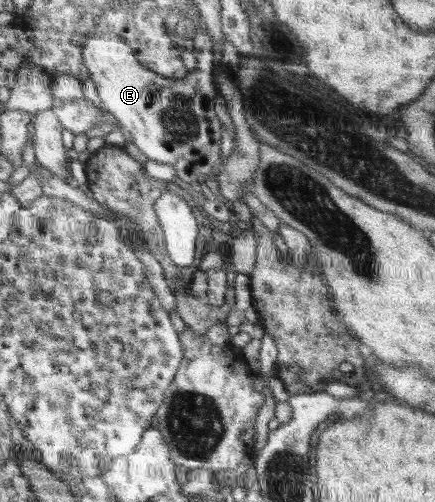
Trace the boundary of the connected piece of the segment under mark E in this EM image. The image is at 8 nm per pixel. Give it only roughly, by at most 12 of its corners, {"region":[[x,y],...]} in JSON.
{"region":[[200,27],[188,78],[152,72],[118,34],[82,60],[102,107],[148,159],[169,164],[203,210],[230,130]]}

